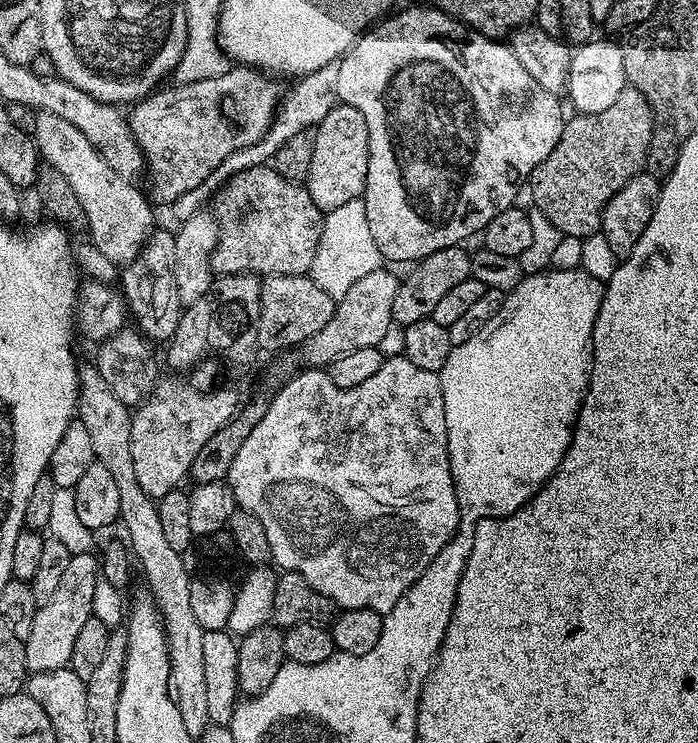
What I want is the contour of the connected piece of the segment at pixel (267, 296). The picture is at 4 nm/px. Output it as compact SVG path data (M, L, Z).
M311 275L303 276L265 276L260 285L260 313L256 323L256 343L261 349L269 348L276 352L279 348L295 349L301 344L305 344L336 312L336 301L326 290L321 290L319 286L314 286Z

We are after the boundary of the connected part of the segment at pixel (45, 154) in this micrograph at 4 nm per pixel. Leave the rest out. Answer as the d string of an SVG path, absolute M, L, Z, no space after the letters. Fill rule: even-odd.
M40 114L37 117L34 139L41 161L54 166L54 170L58 170L58 174L62 174L62 178L66 178L74 189L78 202L82 202L88 223L86 232L92 235L89 236L90 242L98 246L98 250L102 250L110 262L127 266L154 231L153 205L149 197L143 191L140 193L133 181L122 178L122 174L114 174L106 158L102 158L94 146L86 142L86 136L70 126L64 118L58 118L56 114Z

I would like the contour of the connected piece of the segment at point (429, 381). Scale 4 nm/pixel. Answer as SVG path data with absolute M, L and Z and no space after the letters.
M403 355L389 356L385 359L384 365L378 370L378 374L373 374L371 378L366 378L366 382L362 382L358 386L350 386L349 388L339 388L334 386L334 382L328 377L327 371L324 370L303 370L291 377L287 382L281 385L279 392L276 394L266 416L262 418L254 426L250 436L242 444L241 450L234 457L233 465L226 477L226 483L231 491L233 501L243 511L250 513L254 518L258 518L258 522L262 522L262 530L266 530L266 542L270 542L270 550L272 551L272 560L277 569L285 572L297 572L302 574L302 578L306 578L306 582L310 582L310 586L314 586L314 590L318 590L318 594L326 594L326 598L330 598L337 609L345 608L369 608L381 614L387 614L394 606L394 602L398 602L398 598L402 598L402 594L406 594L406 590L410 590L410 586L414 586L414 582L418 582L420 575L426 570L426 566L430 566L430 562L434 562L434 554L438 554L438 550L442 550L442 546L446 546L446 542L450 542L450 538L455 534L456 527L460 525L460 511L458 510L458 500L456 498L456 483L452 478L450 470L450 460L448 458L448 439L446 438L446 410L442 402L442 386L440 385L440 377L437 373L430 370L418 370L418 366L414 366L414 362L410 362Z

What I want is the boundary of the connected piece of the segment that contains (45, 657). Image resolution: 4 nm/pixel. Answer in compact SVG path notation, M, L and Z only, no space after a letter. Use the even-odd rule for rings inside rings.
M91 551L78 553L70 558L70 563L66 565L66 571L54 589L50 602L37 607L34 626L30 626L30 634L24 640L29 673L68 667L70 654L74 651L74 641L78 638L86 618L93 615L94 588L99 579L100 562Z

